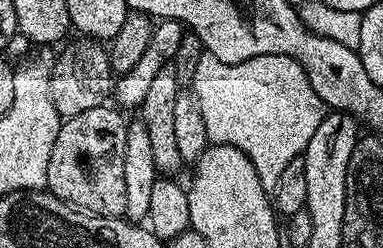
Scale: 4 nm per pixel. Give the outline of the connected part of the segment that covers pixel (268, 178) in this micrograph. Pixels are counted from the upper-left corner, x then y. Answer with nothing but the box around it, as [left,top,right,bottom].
[190,53,326,193]

